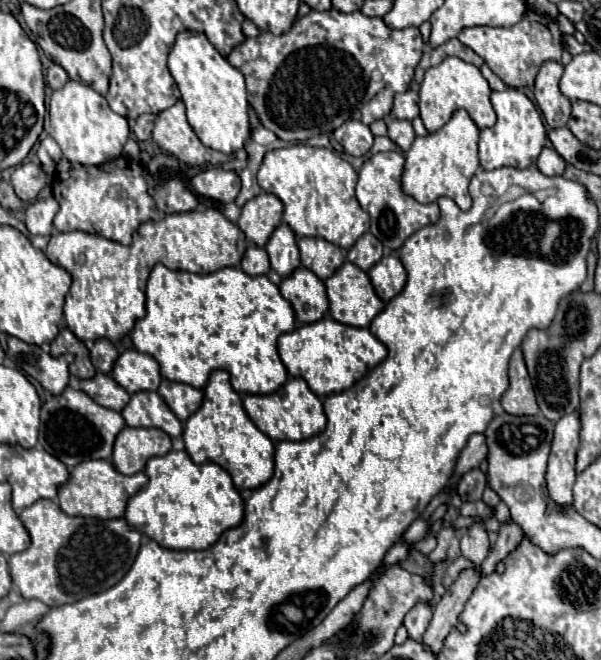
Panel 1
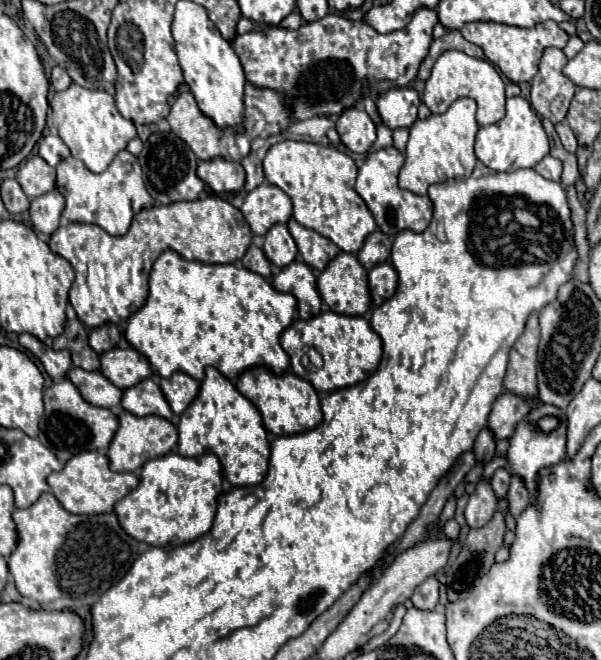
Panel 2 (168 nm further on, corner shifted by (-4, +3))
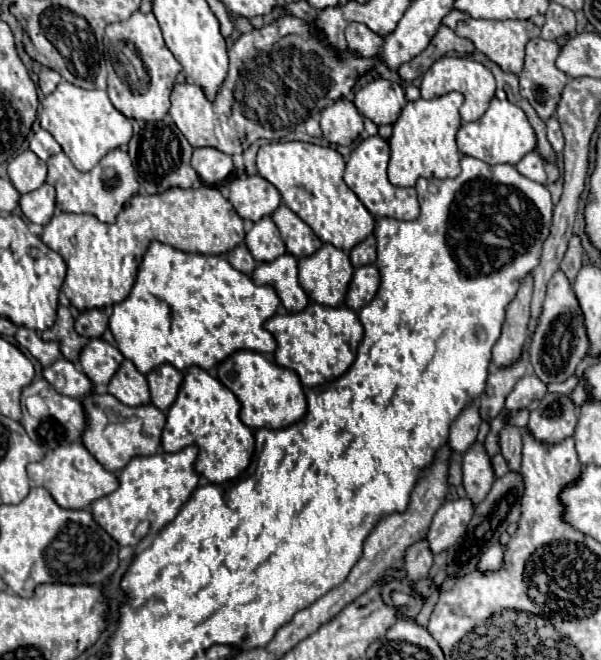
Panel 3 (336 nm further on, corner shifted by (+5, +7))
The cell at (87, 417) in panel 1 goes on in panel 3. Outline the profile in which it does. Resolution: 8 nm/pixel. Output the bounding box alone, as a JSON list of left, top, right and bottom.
[21,378,85,450]

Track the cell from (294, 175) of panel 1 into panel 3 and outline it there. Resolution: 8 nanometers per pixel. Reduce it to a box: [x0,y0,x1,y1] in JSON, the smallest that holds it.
[257,142,375,252]

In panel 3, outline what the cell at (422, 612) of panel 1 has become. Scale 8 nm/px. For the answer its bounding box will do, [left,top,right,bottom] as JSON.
[405,538,433,582]

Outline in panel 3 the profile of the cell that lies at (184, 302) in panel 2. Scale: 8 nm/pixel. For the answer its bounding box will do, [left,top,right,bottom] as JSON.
[109,242,281,374]

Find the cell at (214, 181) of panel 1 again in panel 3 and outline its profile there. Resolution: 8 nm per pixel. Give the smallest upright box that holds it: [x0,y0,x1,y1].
[191,148,233,184]

